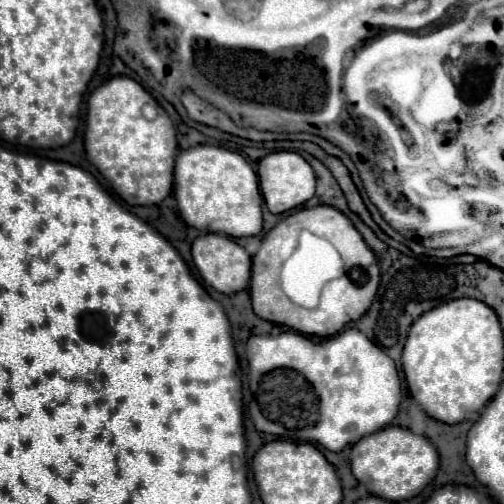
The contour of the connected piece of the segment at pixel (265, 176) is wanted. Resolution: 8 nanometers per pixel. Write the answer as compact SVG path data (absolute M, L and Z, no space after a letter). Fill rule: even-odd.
M271 152L267 154L257 168L259 174L259 186L261 186L261 194L265 198L265 204L269 208L271 214L281 214L287 212L303 202L307 202L309 198L313 198L315 194L315 172L313 168L295 152Z

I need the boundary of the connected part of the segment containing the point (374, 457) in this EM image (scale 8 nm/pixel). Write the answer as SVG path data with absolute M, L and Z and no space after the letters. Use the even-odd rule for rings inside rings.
M387 426L365 436L351 448L353 476L375 496L389 502L401 502L417 496L437 474L439 456L425 436L417 436L401 426Z

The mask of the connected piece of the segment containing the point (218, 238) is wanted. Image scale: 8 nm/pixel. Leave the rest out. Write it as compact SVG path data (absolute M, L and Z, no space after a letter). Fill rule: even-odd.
M203 234L193 242L191 252L193 252L193 262L195 262L197 270L199 270L199 274L217 292L235 294L235 292L241 292L241 290L245 290L249 286L251 256L247 254L245 248L241 248L231 238L221 236L221 234Z

